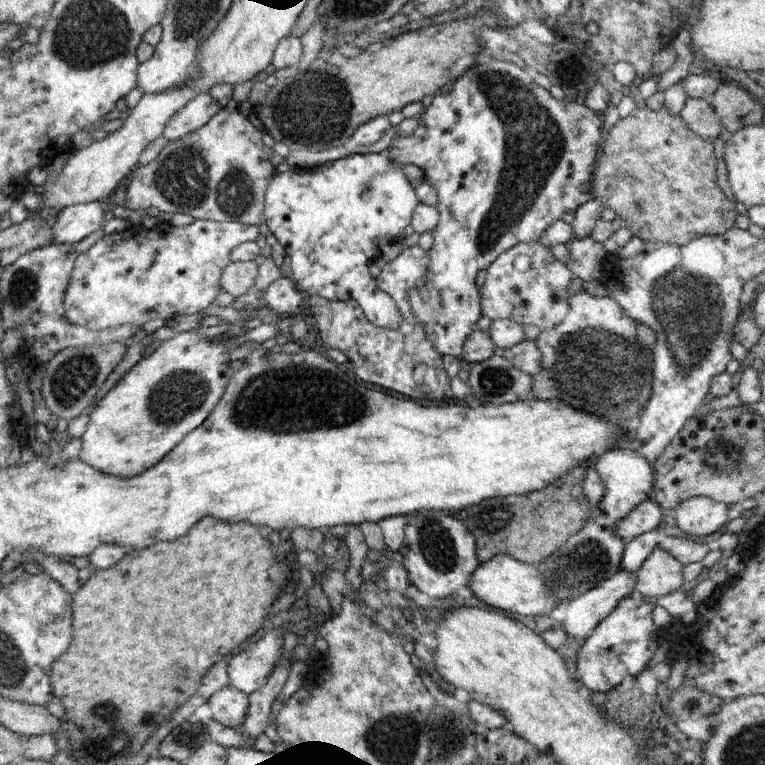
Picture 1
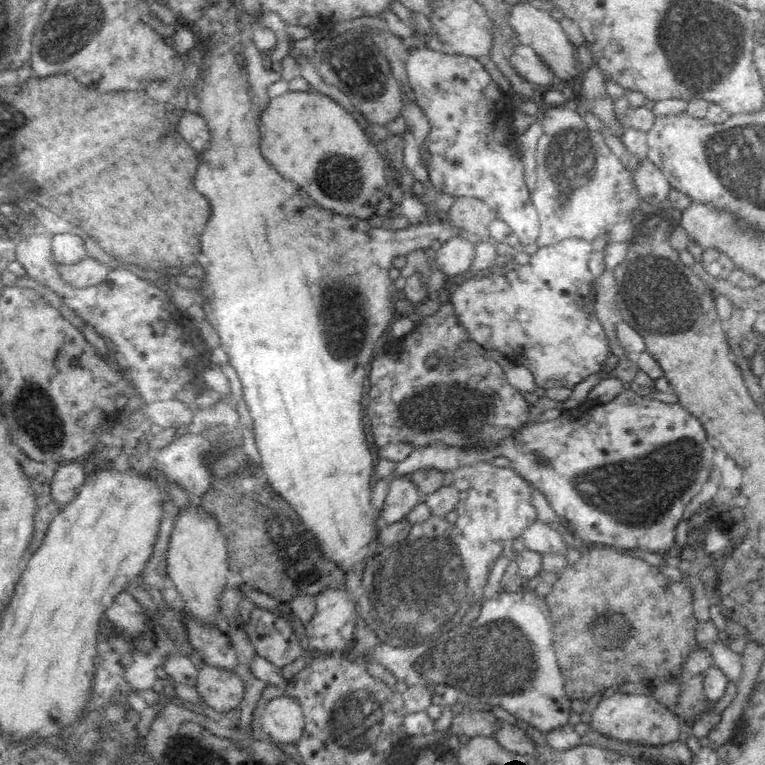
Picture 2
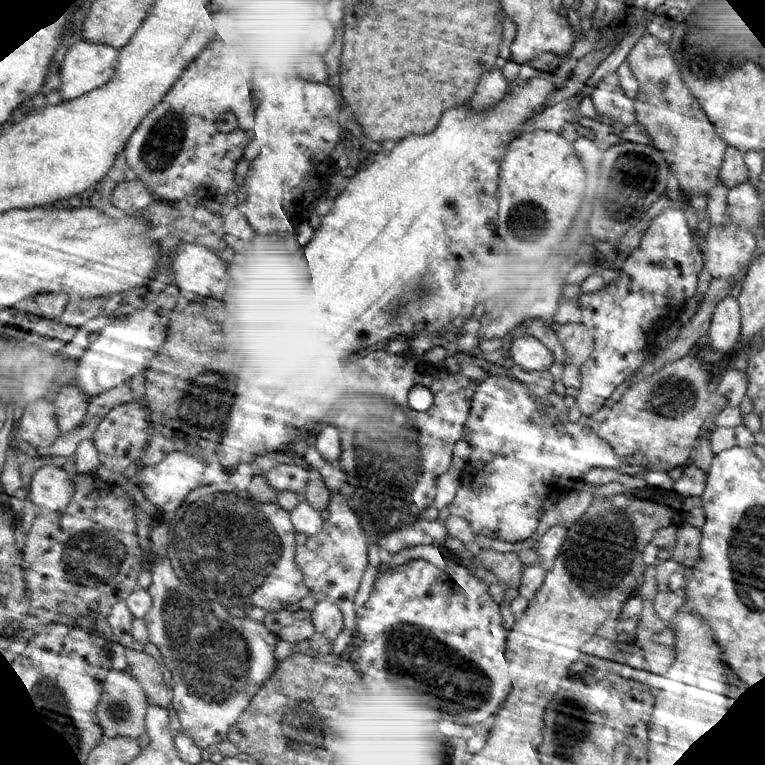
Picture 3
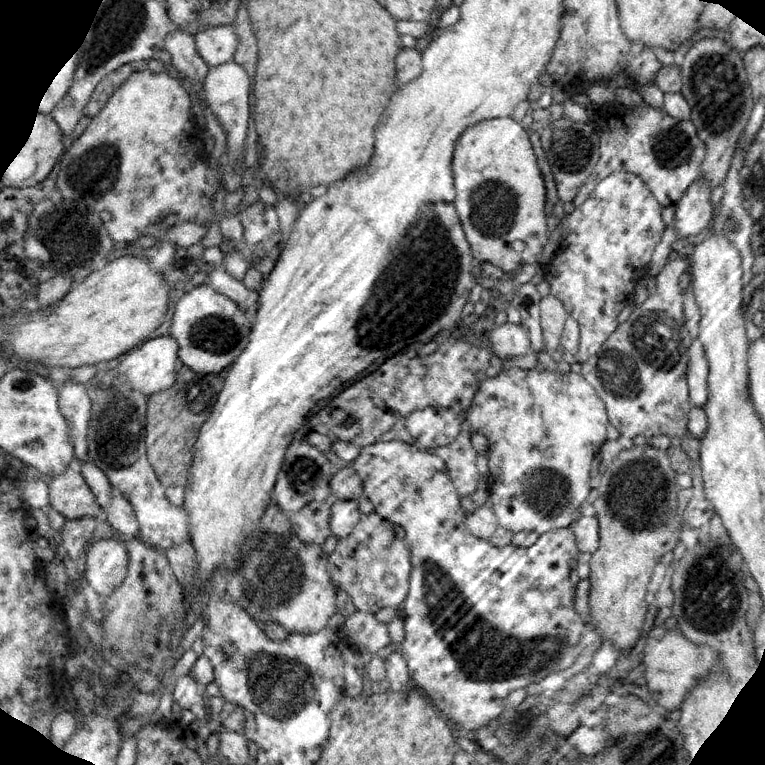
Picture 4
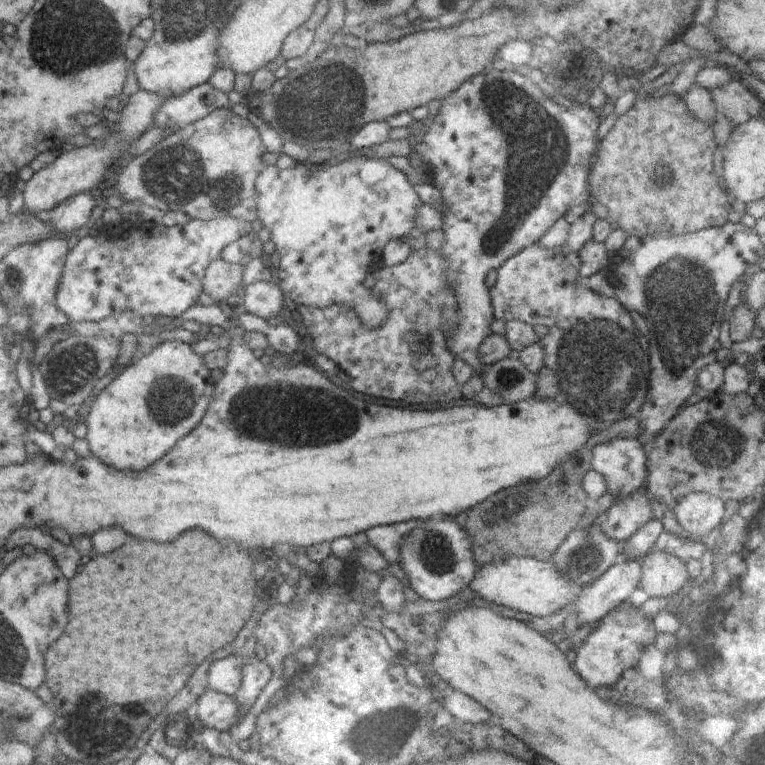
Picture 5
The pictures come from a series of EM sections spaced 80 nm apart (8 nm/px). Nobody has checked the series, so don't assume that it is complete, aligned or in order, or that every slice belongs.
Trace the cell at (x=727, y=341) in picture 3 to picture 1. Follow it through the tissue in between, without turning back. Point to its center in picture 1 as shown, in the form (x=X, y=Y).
(x=74, y=223)

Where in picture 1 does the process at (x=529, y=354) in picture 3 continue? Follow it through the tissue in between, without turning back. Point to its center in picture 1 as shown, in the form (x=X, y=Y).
(x=283, y=297)

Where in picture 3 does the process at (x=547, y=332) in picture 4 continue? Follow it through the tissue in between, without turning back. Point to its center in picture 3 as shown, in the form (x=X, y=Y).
(x=576, y=344)

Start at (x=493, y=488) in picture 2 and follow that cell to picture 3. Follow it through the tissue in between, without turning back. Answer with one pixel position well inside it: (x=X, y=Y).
(x=331, y=561)

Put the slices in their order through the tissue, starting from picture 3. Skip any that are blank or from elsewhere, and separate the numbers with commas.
3, 2, 5, 1, 4

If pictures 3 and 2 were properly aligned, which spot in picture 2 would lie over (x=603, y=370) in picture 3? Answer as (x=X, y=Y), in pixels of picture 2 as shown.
(x=509, y=200)

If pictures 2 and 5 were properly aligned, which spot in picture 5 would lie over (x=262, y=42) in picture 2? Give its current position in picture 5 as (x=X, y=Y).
(x=36, y=457)

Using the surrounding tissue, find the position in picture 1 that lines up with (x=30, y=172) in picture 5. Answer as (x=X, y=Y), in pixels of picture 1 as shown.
(x=45, y=176)

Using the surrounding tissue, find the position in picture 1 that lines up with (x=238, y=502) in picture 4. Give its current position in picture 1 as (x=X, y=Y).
(x=559, y=424)

